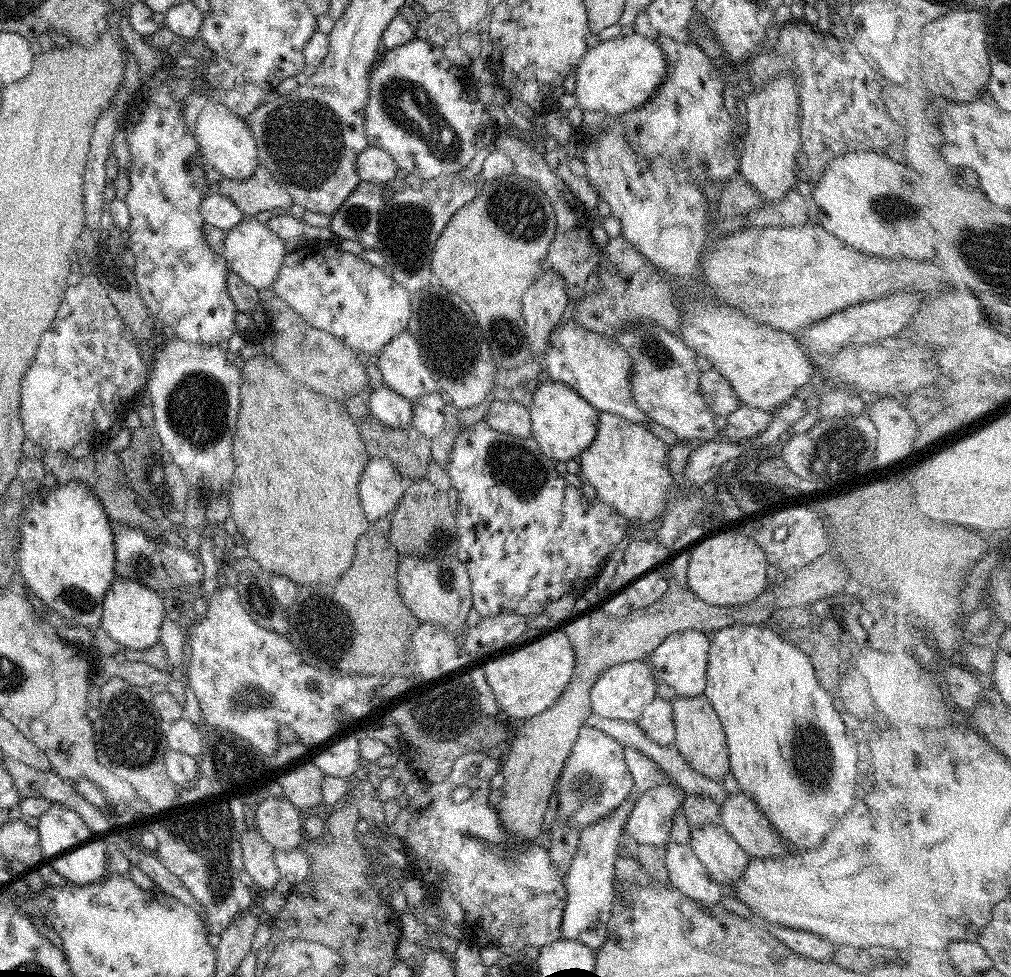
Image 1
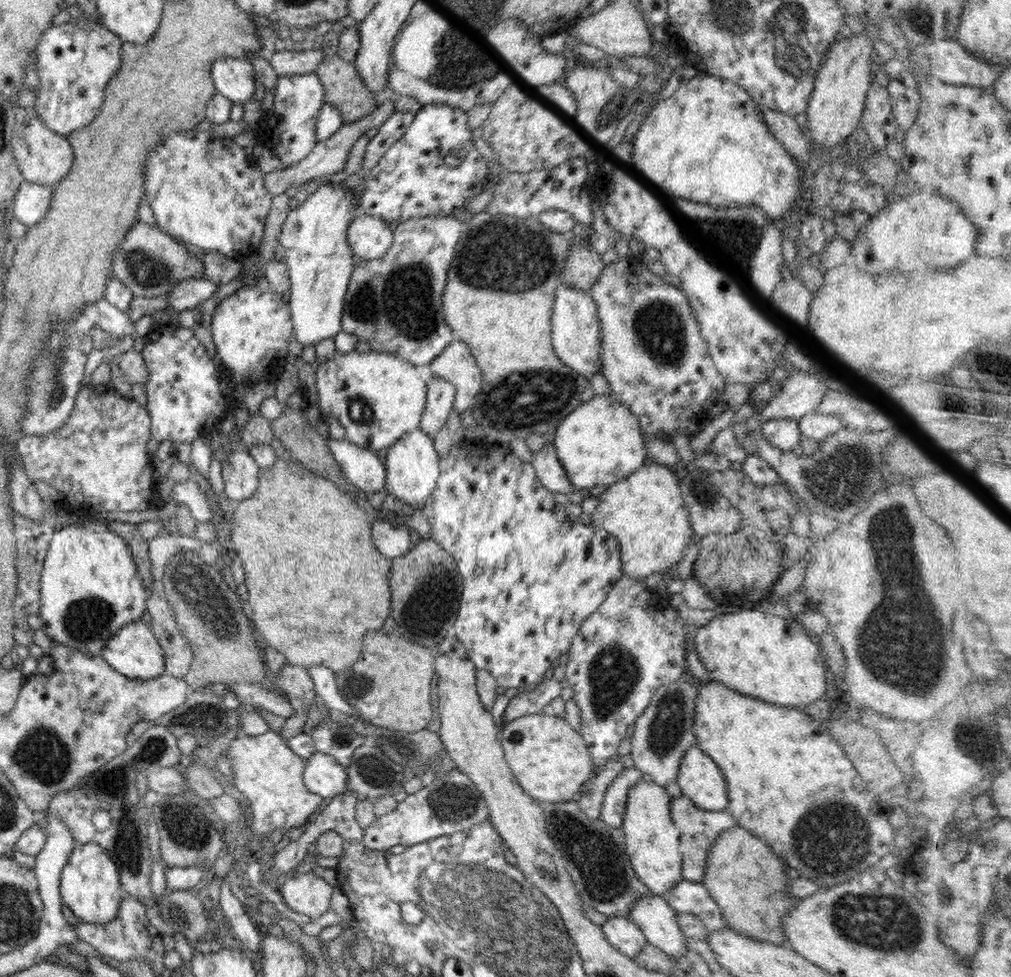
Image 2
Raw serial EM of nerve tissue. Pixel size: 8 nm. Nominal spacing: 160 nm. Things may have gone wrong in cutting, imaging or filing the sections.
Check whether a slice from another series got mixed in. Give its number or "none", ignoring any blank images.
none

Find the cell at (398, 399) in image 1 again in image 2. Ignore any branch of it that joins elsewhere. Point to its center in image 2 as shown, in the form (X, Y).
(365, 470)

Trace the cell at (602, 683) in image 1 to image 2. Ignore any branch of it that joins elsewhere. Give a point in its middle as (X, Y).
(654, 846)

